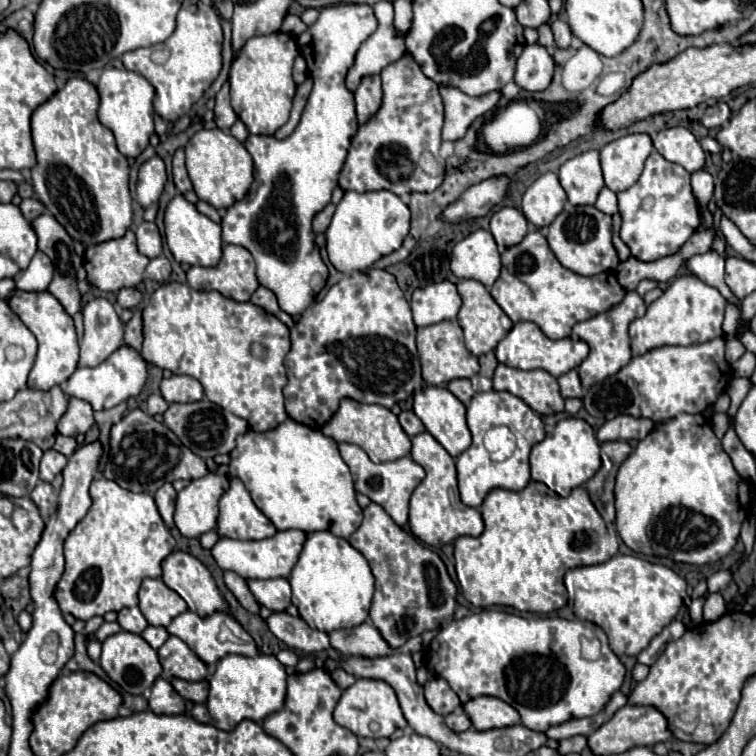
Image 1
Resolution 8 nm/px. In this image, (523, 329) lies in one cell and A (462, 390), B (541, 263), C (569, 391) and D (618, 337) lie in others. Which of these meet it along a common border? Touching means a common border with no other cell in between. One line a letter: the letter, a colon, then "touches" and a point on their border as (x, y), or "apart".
A: apart
B: touches (542, 331)
C: touches (566, 372)
D: touches (588, 350)

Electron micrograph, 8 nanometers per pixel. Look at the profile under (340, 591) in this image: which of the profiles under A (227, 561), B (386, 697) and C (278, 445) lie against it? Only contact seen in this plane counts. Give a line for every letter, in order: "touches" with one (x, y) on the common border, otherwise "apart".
A: touches (298, 556)
B: apart
C: touches (330, 533)

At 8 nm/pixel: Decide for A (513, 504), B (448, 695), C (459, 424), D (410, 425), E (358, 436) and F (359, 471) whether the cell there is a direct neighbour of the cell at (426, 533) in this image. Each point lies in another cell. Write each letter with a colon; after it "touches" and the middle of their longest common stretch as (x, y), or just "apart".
A: touches (473, 536)
B: apart
C: touches (440, 444)
D: touches (418, 433)
E: touches (411, 447)
F: touches (416, 486)

